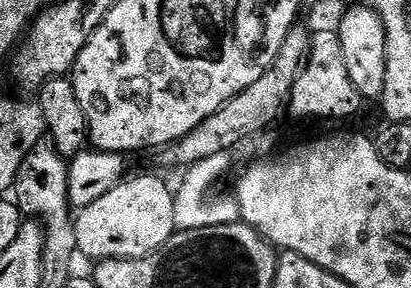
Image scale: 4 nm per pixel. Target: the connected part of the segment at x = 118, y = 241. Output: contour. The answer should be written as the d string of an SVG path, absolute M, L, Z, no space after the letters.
M141 174L138 178L126 177L107 196L99 196L99 200L85 202L82 210L75 214L73 231L80 257L104 260L107 258L146 258L155 252L177 230L175 224L174 191L161 178L153 174Z

